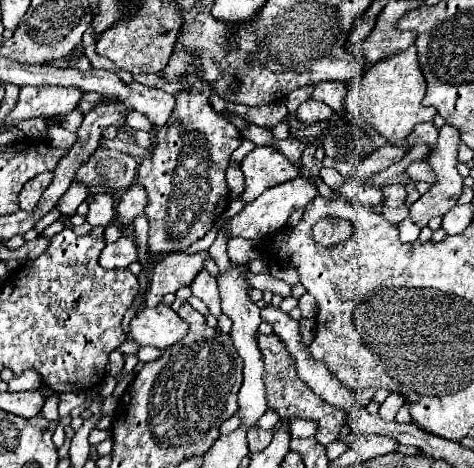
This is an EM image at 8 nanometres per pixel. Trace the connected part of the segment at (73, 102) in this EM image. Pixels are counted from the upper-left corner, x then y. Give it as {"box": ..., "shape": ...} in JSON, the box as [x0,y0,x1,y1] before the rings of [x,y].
{"box":[4,87,82,127],"shape":[[[22,87],[18,105],[8,115],[4,127],[10,127],[12,121],[22,121],[30,117],[54,117],[64,115],[76,109],[80,103],[82,91],[76,87]]]}

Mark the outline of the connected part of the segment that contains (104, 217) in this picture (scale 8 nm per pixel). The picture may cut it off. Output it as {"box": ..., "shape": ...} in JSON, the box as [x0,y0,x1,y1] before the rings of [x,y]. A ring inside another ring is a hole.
{"box":[86,193,114,227],"shape":[[[96,193],[88,199],[88,205],[90,205],[90,211],[88,211],[88,217],[86,221],[94,227],[108,227],[112,221],[114,221],[114,199],[110,193]]]}

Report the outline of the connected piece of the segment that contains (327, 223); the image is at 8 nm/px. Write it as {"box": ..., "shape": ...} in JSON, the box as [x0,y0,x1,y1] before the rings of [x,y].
{"box":[314,217,352,247],"shape":[[[324,217],[314,225],[314,241],[328,247],[344,241],[352,233],[352,225],[346,219],[336,219],[336,217]]]}

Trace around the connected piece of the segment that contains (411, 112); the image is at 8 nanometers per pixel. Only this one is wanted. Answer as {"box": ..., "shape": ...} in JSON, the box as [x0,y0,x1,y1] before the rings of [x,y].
{"box":[348,45,436,143],"shape":[[[410,45],[406,51],[394,53],[392,57],[374,63],[362,77],[358,77],[350,85],[348,103],[350,103],[350,111],[356,115],[354,95],[358,95],[358,119],[362,123],[372,125],[390,143],[398,143],[412,133],[416,123],[434,119],[436,109],[422,105],[424,93],[426,93],[426,81],[418,65],[416,47]]]}

